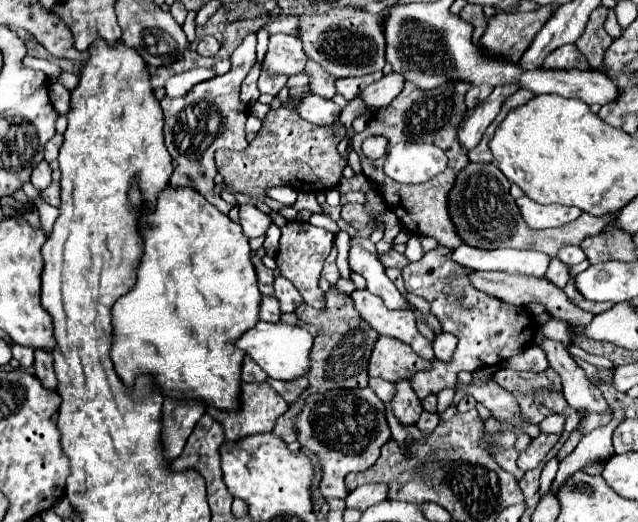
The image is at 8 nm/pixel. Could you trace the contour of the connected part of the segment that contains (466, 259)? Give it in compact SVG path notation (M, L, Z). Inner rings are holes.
M460 244L452 252L452 260L472 270L504 270L504 272L530 274L536 278L542 278L548 266L548 258L542 252L514 250L514 248L478 250L466 244Z

